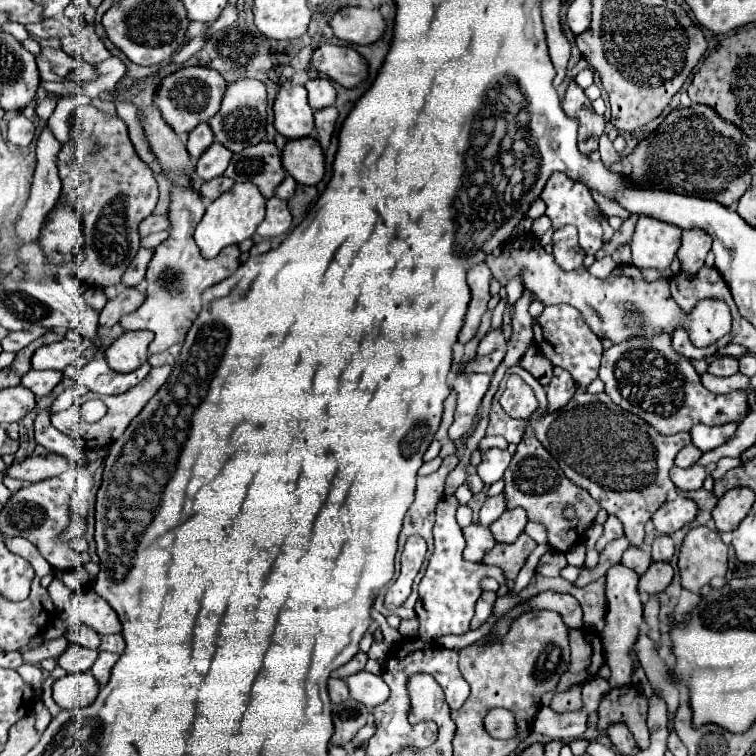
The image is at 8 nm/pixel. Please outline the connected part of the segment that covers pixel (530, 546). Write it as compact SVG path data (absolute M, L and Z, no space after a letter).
M525 532L513 542L513 544L497 544L485 558L483 564L497 566L503 570L503 576L507 580L515 580L519 570L523 568L527 556L535 550L535 540L529 538Z

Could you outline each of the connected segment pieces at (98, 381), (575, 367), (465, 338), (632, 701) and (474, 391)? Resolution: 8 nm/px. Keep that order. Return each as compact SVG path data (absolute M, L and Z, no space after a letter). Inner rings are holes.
M97 354L87 366L79 370L77 382L85 384L91 392L97 392L97 394L123 394L129 388L137 386L147 376L150 369L151 366L144 363L133 372L119 374L107 366L103 354Z
M569 304L545 306L541 316L537 316L533 320L533 330L535 330L535 344L539 346L539 350L551 360L553 366L561 366L567 372L571 372L573 380L581 388L585 388L591 380L597 378L603 346L601 346L601 340L585 324L585 320L577 308L573 308Z
M485 262L473 266L467 272L467 284L469 284L473 296L471 296L471 302L469 302L469 310L467 310L467 316L465 316L463 330L459 334L461 344L467 344L475 336L475 332L477 332L477 328L481 324L481 316L487 312L489 280L491 280L491 270L489 270L489 266Z
M633 686L611 688L597 710L597 732L607 736L611 724L625 724L633 734L641 750L649 748L649 730L647 730L647 698Z
M465 374L451 380L451 388L457 390L457 410L455 410L455 422L449 428L449 438L457 440L463 434L467 434L477 418L477 410L481 406L481 400L489 388L489 376L487 374Z

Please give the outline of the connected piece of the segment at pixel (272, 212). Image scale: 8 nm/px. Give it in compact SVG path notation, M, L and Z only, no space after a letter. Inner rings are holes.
M269 198L267 200L267 216L265 220L257 226L257 234L261 238L275 238L291 228L291 212L287 208L287 200L281 198Z

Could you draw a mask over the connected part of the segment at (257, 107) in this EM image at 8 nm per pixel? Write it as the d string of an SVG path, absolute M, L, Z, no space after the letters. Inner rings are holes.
M241 80L227 86L223 106L209 120L209 126L215 134L215 140L227 146L231 152L241 152L247 146L253 146L265 138L265 122L267 122L267 94L265 86L259 80Z

